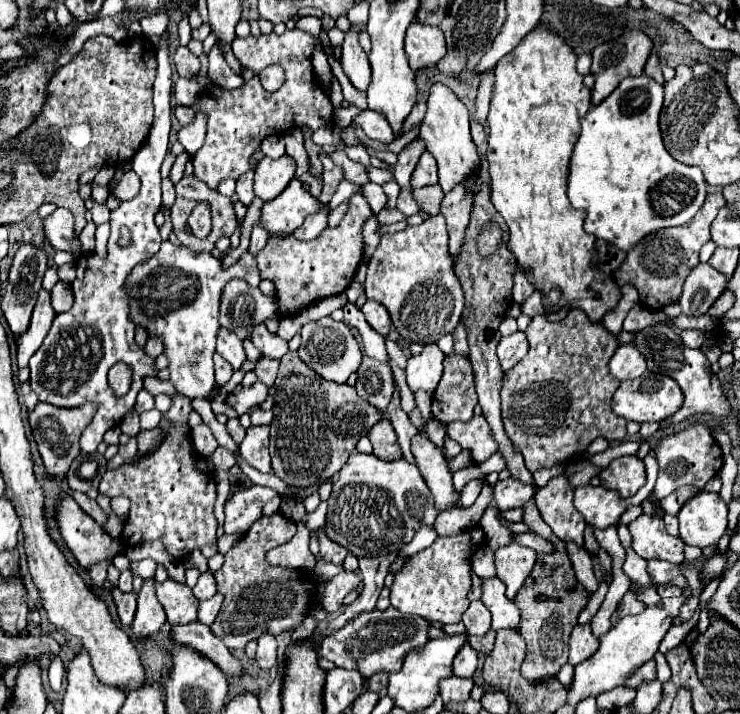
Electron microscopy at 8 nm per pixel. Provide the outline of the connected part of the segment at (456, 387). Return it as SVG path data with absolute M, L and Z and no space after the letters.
M447 354L443 362L443 378L433 392L433 418L443 424L453 420L471 420L477 406L477 394L473 384L473 368L467 356Z

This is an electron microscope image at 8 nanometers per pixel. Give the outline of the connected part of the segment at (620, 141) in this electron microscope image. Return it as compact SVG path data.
M641 76L625 78L599 106L593 106L581 120L581 136L575 144L569 168L569 202L585 210L587 232L615 244L621 250L633 248L647 232L681 226L689 222L703 206L707 182L695 166L685 166L665 150L659 130L659 112L663 104L663 86Z

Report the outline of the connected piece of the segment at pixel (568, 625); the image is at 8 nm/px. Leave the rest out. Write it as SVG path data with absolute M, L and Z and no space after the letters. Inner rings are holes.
M535 500L531 504L525 504L523 512L525 512L523 522L527 526L531 526L531 530L535 534L539 534L545 540L551 540L551 544L555 544L555 552L551 556L537 556L531 576L525 580L523 588L515 596L515 604L521 610L519 634L527 642L527 658L523 662L521 674L527 682L539 684L545 678L557 676L561 666L567 662L567 640L569 640L573 626L577 624L579 612L589 602L589 592L577 582L575 572L571 568L571 560L565 552L565 544L559 538L555 538L551 528L547 528L547 524L543 524L543 520L535 508Z

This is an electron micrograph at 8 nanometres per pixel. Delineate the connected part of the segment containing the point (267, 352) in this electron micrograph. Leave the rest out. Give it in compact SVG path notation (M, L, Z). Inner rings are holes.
M253 330L253 344L257 346L257 350L263 354L263 356L269 356L269 358L283 358L287 354L287 342L281 340L279 336L273 336L265 330Z

